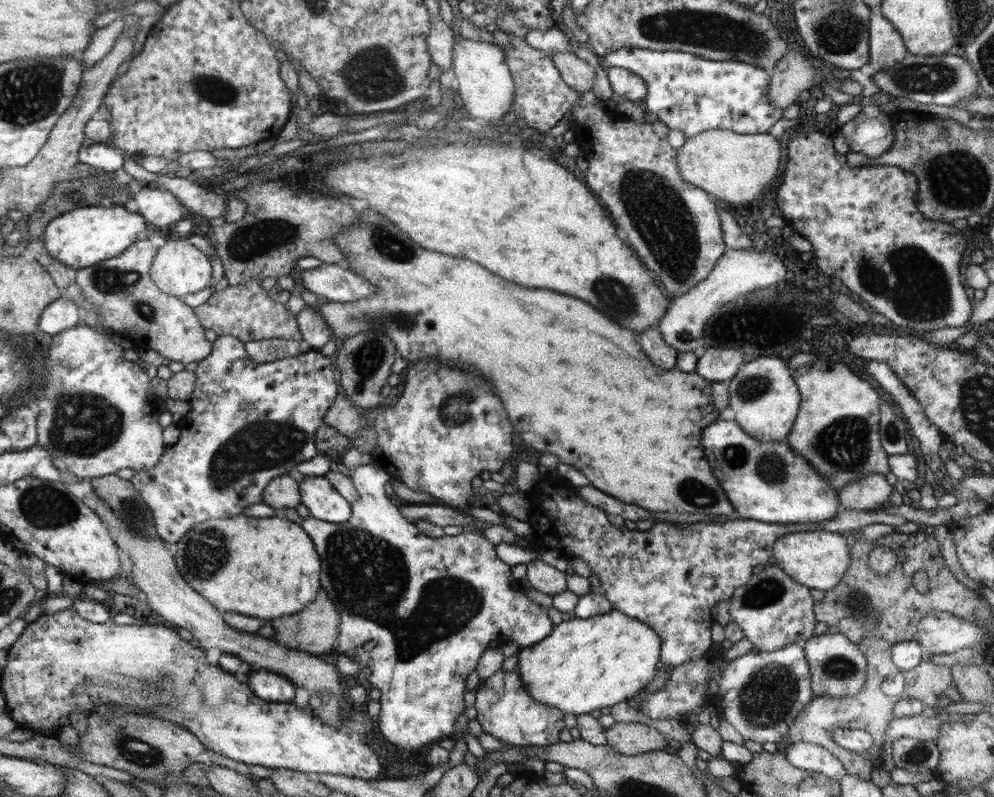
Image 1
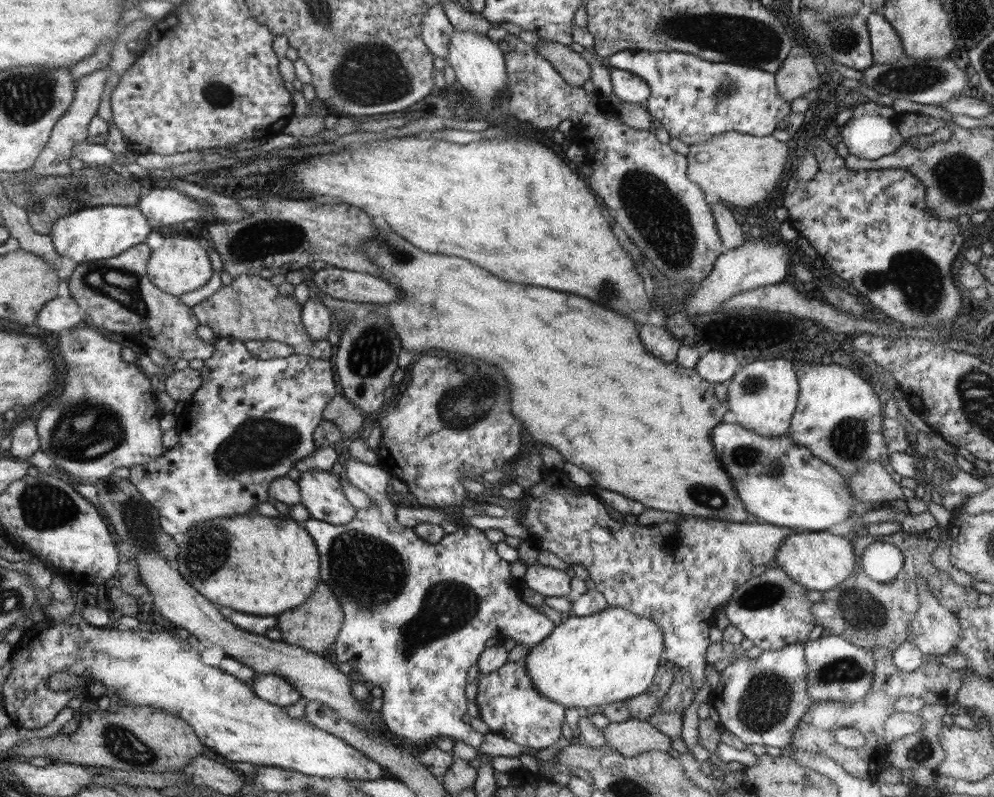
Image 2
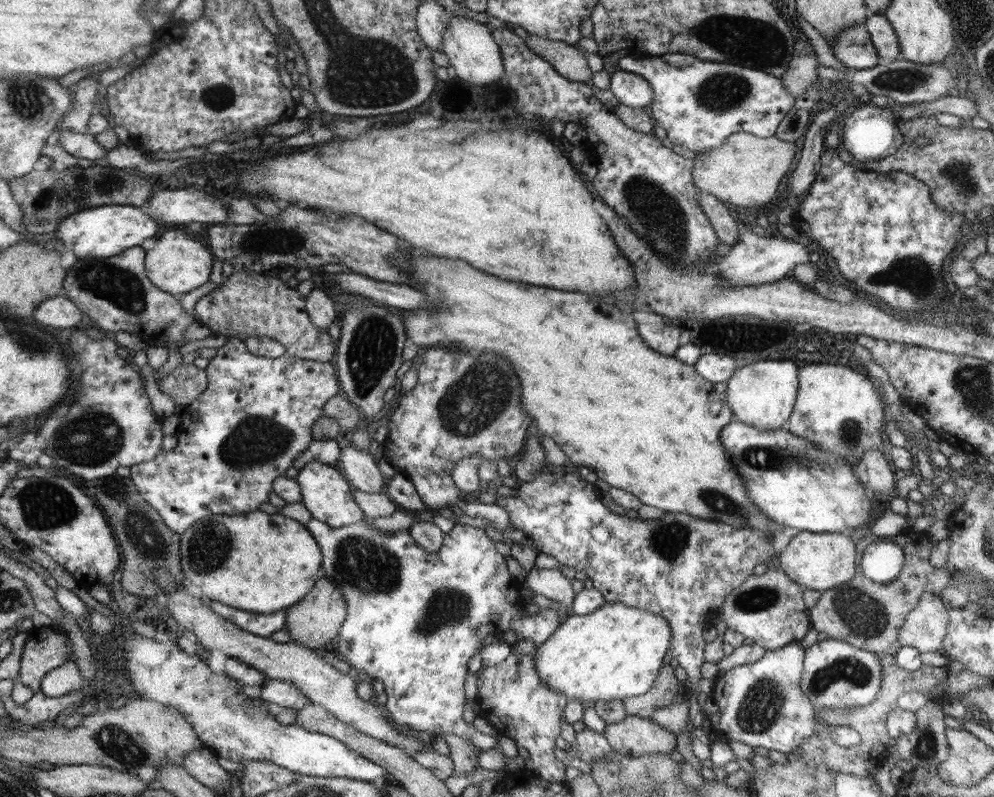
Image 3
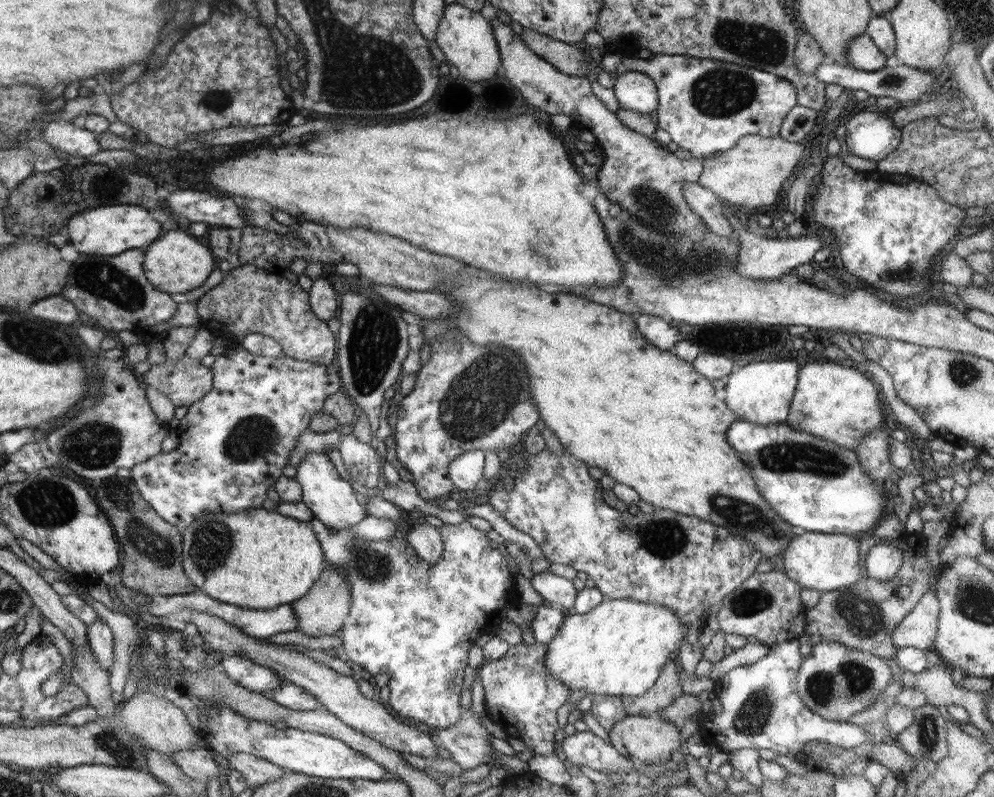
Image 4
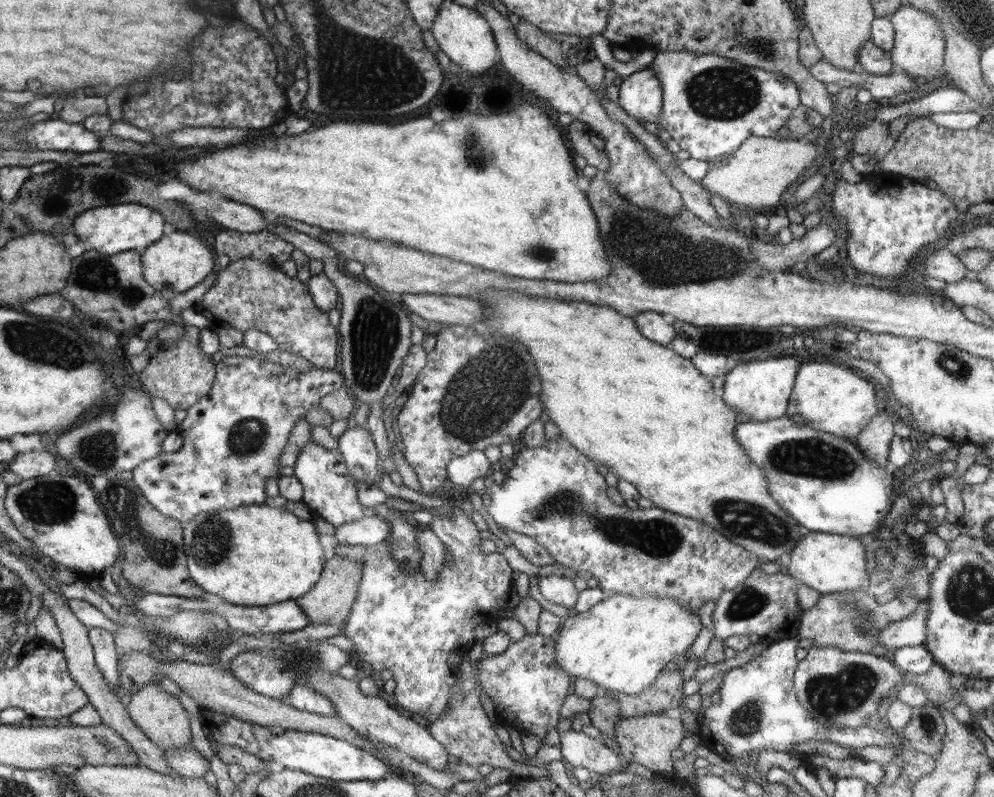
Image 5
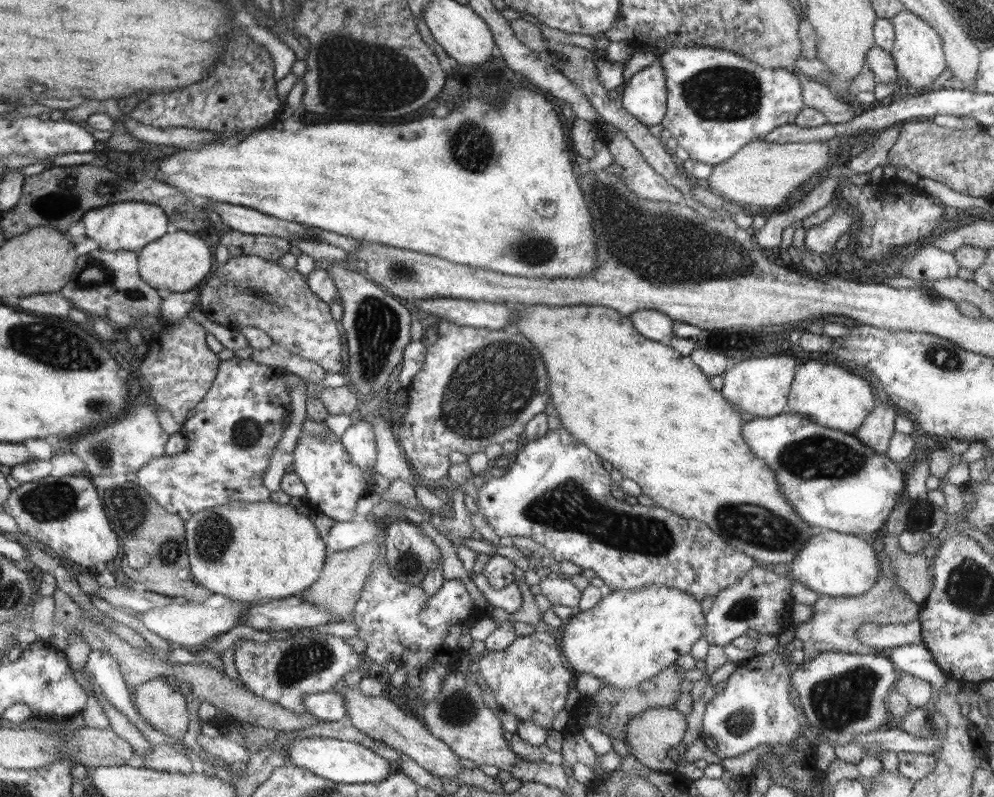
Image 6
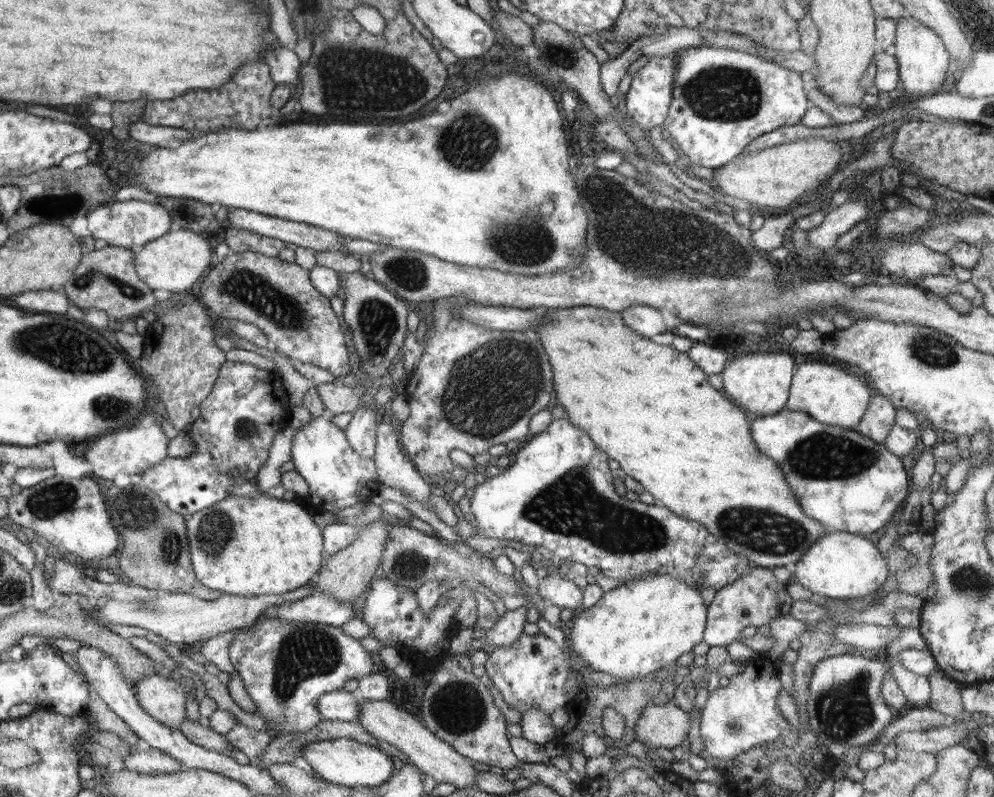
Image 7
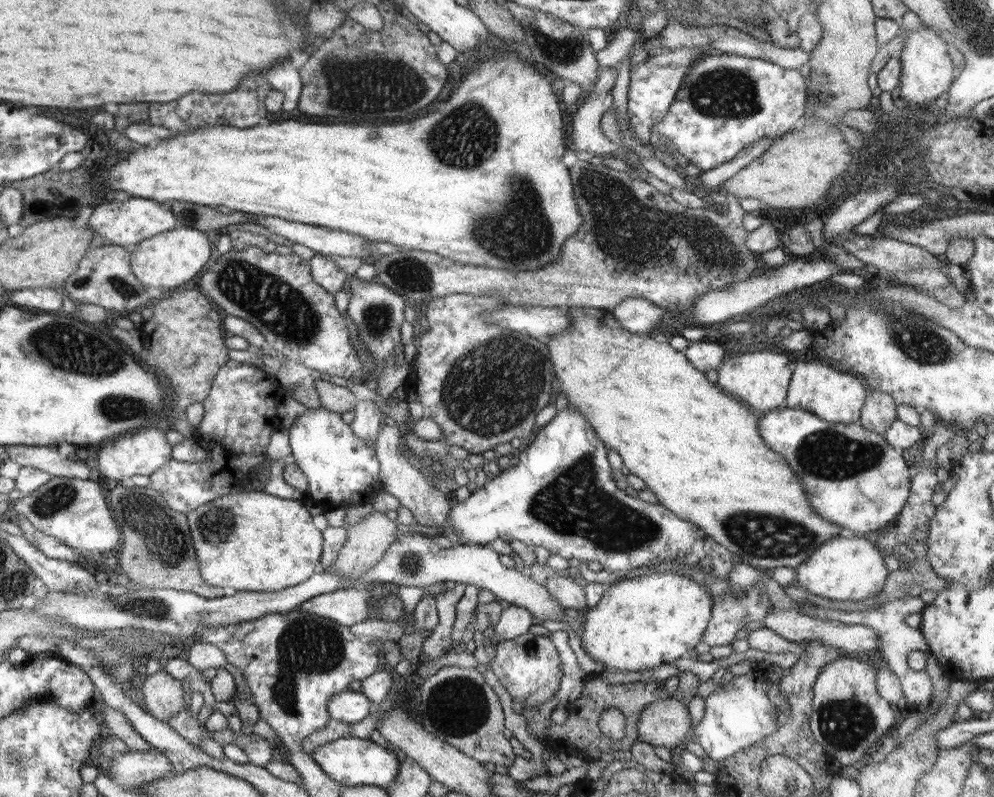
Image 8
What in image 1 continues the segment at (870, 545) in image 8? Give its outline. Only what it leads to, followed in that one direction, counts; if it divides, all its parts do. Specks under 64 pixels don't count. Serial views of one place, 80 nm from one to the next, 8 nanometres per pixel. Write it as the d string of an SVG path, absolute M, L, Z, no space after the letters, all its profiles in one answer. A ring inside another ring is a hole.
M801 530L781 536L773 544L773 563L798 584L816 590L830 591L841 583L850 564L850 548L845 533Z

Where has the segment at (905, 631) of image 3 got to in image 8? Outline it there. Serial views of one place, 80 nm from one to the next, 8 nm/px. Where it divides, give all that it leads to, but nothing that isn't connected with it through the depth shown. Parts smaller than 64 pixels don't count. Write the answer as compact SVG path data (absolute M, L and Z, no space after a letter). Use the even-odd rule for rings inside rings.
M773 608L770 613L766 614L764 626L769 630L774 631L778 636L792 642L797 643L802 640L807 642L822 642L826 646L832 646L838 650L845 652L849 656L865 656L869 650L879 648L880 642L877 639L877 634L868 626L858 624L843 624L836 620L820 620L812 619L807 615L802 615L798 608L792 609L776 609Z

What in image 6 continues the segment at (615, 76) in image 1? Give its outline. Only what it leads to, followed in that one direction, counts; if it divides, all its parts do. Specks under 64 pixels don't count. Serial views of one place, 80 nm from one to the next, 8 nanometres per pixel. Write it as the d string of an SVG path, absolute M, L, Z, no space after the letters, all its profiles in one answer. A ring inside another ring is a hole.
M658 57L648 68L637 72L630 80L625 81L620 91L622 93L621 104L629 114L632 114L639 122L642 122L642 124L649 128L661 125L666 115L669 90L665 77L665 69L662 68Z

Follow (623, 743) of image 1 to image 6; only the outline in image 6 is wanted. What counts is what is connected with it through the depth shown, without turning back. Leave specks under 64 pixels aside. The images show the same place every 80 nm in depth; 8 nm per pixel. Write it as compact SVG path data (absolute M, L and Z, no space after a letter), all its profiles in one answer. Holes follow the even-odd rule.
M649 709L626 724L625 744L630 746L630 754L650 770L660 773L677 772L676 761L670 759L668 750L677 748L687 730L686 716L675 709Z

